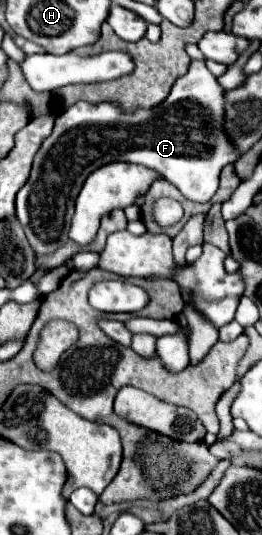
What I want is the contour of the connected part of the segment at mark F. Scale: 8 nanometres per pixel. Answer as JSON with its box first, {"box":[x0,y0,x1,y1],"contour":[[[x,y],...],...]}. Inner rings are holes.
{"box":[17,60,241,256],"contour":[[[193,60],[187,73],[177,78],[171,94],[163,104],[151,110],[137,110],[133,114],[123,114],[119,106],[113,102],[101,102],[101,104],[89,104],[89,102],[77,102],[63,114],[55,118],[53,134],[41,144],[31,176],[27,184],[17,194],[17,216],[25,228],[27,240],[37,256],[49,256],[57,248],[61,248],[67,242],[67,232],[73,218],[75,198],[85,182],[85,178],[115,160],[141,164],[147,168],[157,170],[163,174],[171,184],[175,184],[181,194],[189,200],[197,202],[209,202],[213,194],[219,188],[219,172],[223,166],[233,164],[241,158],[241,150],[235,150],[235,144],[231,138],[227,138],[227,132],[223,130],[223,86],[217,82],[217,78],[209,72],[205,62]]]}

